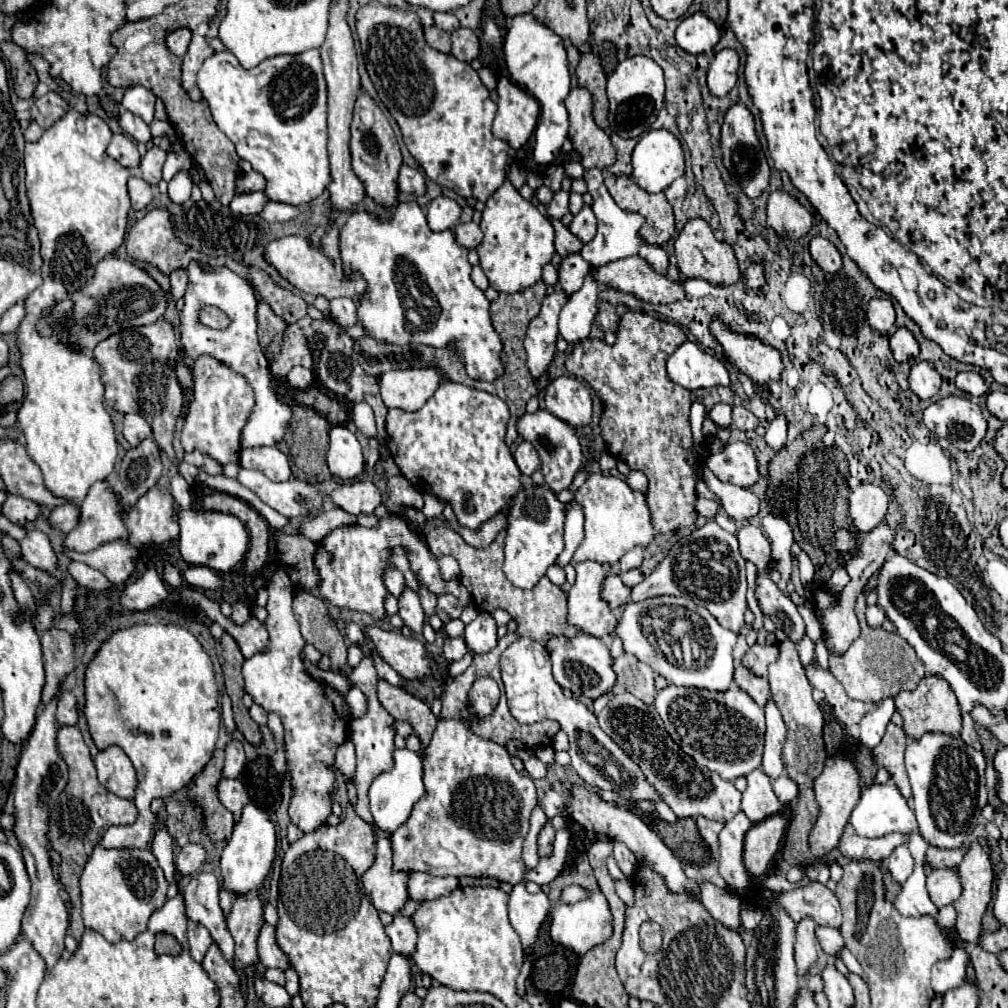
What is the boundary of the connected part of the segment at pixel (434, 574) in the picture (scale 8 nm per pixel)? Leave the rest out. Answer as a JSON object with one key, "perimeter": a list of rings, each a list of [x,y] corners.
{"perimeter":[[[397,514],[383,518],[379,530],[369,530],[369,528],[363,528],[357,524],[345,526],[341,530],[335,530],[333,534],[329,534],[329,538],[325,538],[325,542],[319,544],[315,562],[317,562],[317,572],[323,574],[323,580],[319,584],[319,592],[323,594],[323,598],[331,606],[339,606],[339,608],[347,608],[347,610],[361,610],[375,618],[387,618],[385,610],[383,610],[383,600],[387,596],[387,588],[383,584],[383,572],[389,568],[387,554],[393,546],[405,546],[413,574],[435,596],[449,592],[449,594],[455,594],[463,606],[471,604],[471,598],[469,598],[469,592],[465,590],[465,586],[461,586],[459,580],[445,582],[441,578],[437,558],[419,542],[417,534]]]}

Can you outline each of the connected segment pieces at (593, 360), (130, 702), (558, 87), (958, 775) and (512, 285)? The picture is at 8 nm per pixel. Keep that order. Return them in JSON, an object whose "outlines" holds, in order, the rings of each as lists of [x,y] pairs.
{"outlines":[[[[629,310],[621,316],[615,344],[609,346],[605,340],[587,338],[587,340],[575,342],[565,360],[567,370],[575,374],[577,378],[583,378],[585,382],[589,382],[603,400],[605,408],[601,416],[601,432],[609,448],[609,454],[613,454],[615,458],[621,458],[623,462],[627,462],[631,470],[641,470],[649,478],[647,500],[653,514],[653,526],[657,532],[671,532],[675,528],[685,528],[689,524],[695,524],[699,516],[695,486],[699,480],[701,462],[695,456],[693,432],[691,432],[691,422],[689,422],[691,392],[675,384],[667,376],[667,368],[665,368],[667,358],[685,340],[687,338],[677,324],[673,326],[673,324],[661,322],[647,312]]],[[[143,624],[131,626],[115,632],[97,652],[93,662],[87,666],[85,674],[85,716],[93,742],[99,750],[117,744],[125,750],[137,770],[137,788],[135,788],[135,806],[139,810],[137,822],[131,826],[111,826],[101,846],[111,848],[139,848],[145,850],[151,840],[151,828],[155,816],[151,816],[153,798],[169,798],[179,792],[189,780],[203,770],[209,762],[221,727],[219,710],[219,690],[215,684],[213,662],[203,650],[199,640],[185,628],[173,624]]],[[[531,12],[517,14],[511,20],[511,28],[505,36],[505,60],[511,80],[521,88],[525,88],[541,104],[541,116],[535,130],[535,148],[533,148],[533,158],[539,164],[553,162],[567,138],[569,120],[567,120],[565,98],[571,90],[571,76],[567,64],[567,50],[563,44],[565,44],[563,38],[555,34],[551,28],[547,28]]],[[[927,732],[919,740],[909,738],[905,768],[913,790],[913,810],[919,832],[937,848],[957,848],[965,844],[965,832],[977,826],[977,816],[987,804],[985,756],[959,738],[941,732]]],[[[509,178],[489,196],[481,230],[485,234],[483,242],[475,248],[479,254],[481,268],[489,278],[489,286],[497,292],[519,292],[537,278],[541,278],[541,268],[551,260],[555,254],[553,248],[553,226],[545,214],[541,214],[529,200],[525,200],[509,182]]]]}

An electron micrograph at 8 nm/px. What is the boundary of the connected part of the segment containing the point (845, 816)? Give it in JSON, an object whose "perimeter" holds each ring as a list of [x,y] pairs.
{"perimeter":[[[841,754],[829,756],[825,762],[825,770],[815,780],[813,788],[815,788],[815,798],[819,802],[819,818],[817,818],[817,822],[809,834],[809,846],[811,846],[813,856],[821,858],[839,844],[843,828],[849,824],[851,810],[859,802],[859,796],[861,796],[859,772],[857,772],[855,764],[851,760],[847,760],[845,756],[841,756]]]}

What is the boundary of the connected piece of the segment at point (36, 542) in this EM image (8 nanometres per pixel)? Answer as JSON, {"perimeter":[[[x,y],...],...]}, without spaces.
{"perimeter":[[[29,530],[19,544],[21,544],[21,554],[25,562],[29,562],[31,566],[47,574],[55,574],[59,560],[47,534],[43,534],[41,530]]]}

